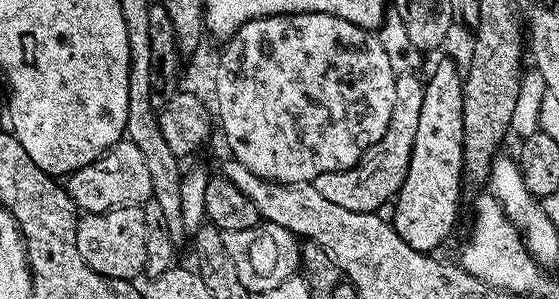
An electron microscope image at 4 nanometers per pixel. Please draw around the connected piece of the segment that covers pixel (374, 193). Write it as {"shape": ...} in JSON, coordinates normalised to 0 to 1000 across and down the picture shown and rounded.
{"shape":[[[744,247],[712,251],[707,271],[707,365],[699,365],[699,405],[692,445],[665,505],[637,559],[599,579],[571,579],[558,605],[558,625],[571,632],[576,659],[585,659],[597,686],[628,699],[628,712],[673,712],[682,686],[701,669],[716,639],[732,575],[742,438],[750,431],[750,365],[757,365],[758,274]]]}

